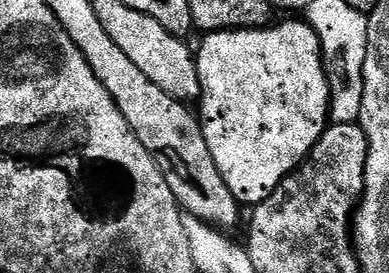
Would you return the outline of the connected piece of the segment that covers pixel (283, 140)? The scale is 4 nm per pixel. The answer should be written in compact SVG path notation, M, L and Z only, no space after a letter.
M304 19L285 20L282 24L274 23L268 28L234 28L231 32L211 32L204 37L205 40L195 52L197 73L201 83L199 105L199 119L202 123L203 138L207 138L207 150L211 150L211 158L215 158L215 166L219 166L219 174L223 174L223 182L227 182L227 190L237 199L238 205L256 206L269 197L287 178L294 168L305 163L309 152L319 142L325 133L329 118L329 79L325 73L325 63L321 61L321 43L313 27Z

